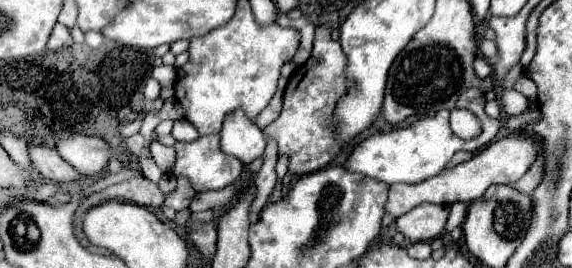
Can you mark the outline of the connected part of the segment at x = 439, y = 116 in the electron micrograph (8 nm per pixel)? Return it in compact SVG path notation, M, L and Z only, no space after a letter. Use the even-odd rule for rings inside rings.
M474 87L466 89L456 101L456 109L468 109L478 117L478 121L482 123L482 133L478 137L468 139L468 141L456 137L450 131L446 109L442 109L434 117L422 117L422 119L418 119L410 125L394 127L388 133L370 135L368 139L364 139L350 153L346 169L354 171L354 173L368 175L368 177L374 177L374 179L380 179L388 185L394 185L394 183L422 183L422 181L438 175L446 167L446 163L452 159L454 153L458 153L458 151L476 153L482 147L486 147L498 135L500 121L492 119L484 113L484 95L482 95L480 89L474 89Z

